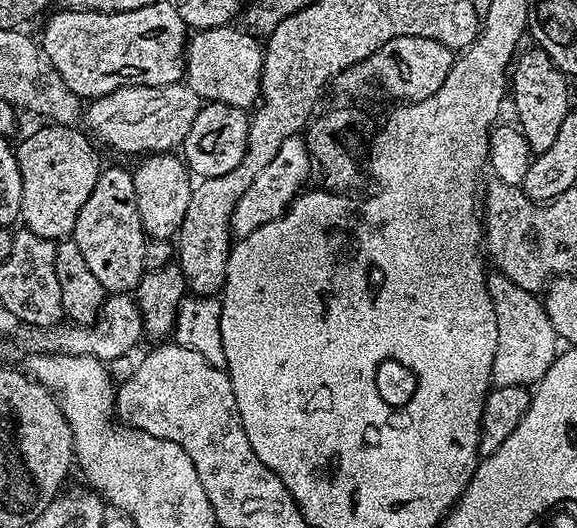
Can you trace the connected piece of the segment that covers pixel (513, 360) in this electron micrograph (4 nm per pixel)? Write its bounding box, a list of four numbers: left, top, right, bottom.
[486,273,560,388]

